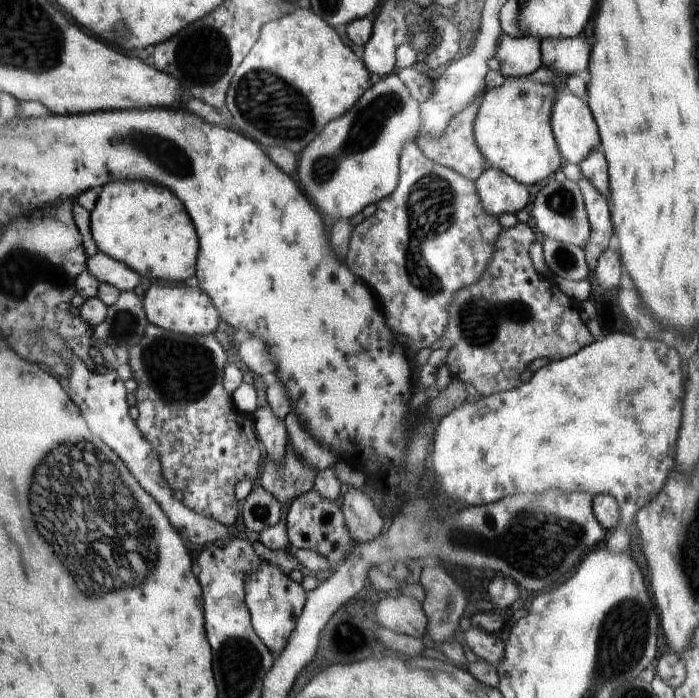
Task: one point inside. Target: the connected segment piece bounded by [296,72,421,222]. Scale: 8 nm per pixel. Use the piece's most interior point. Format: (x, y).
(354, 160)

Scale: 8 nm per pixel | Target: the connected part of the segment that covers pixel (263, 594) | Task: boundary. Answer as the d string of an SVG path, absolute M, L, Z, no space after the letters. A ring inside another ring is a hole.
M259 563L256 571L247 573L245 582L245 603L251 616L251 623L257 637L262 640L270 652L278 655L288 644L290 635L301 615L307 592L300 583L296 583L276 566Z

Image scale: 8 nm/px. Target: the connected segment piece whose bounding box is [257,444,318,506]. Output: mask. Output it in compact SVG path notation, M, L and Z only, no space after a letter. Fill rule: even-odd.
M287 444L285 463L282 466L274 465L267 456L264 457L257 483L284 506L299 494L312 490L317 472L304 466L291 445Z

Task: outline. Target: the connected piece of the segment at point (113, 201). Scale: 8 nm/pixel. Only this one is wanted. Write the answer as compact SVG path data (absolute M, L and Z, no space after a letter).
M150 181L107 182L98 190L94 209L90 211L91 235L100 252L124 263L140 276L154 280L181 282L195 275L198 256L198 235L182 202L162 185Z

